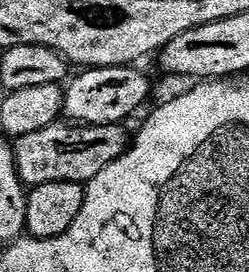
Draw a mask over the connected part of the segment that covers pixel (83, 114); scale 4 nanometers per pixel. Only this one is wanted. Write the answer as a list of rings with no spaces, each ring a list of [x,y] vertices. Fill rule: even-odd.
[[[135,65],[88,68],[74,78],[67,83],[64,92],[63,117],[76,124],[115,126],[127,123],[127,118],[148,98],[148,78]]]

